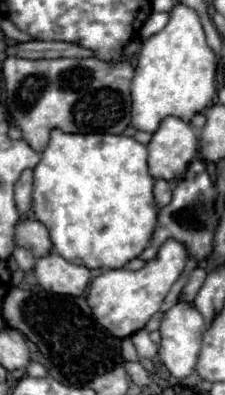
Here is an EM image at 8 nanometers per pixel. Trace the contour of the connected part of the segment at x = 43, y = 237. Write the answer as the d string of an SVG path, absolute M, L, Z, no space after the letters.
M20 219L16 225L16 243L28 251L36 259L52 253L52 241L48 229L36 219Z

